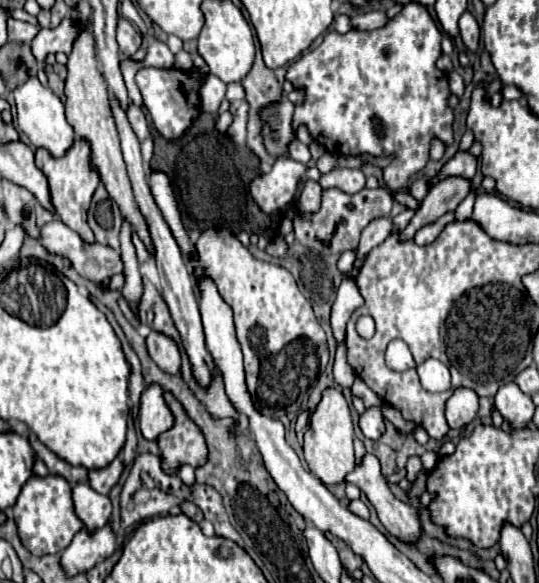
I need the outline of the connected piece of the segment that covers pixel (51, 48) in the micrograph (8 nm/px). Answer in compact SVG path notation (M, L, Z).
M67 16L53 30L41 28L39 34L31 42L31 52L39 62L45 60L47 54L57 54L57 52L69 54L73 50L73 44L75 44L79 32L83 32L83 30L87 30L87 26L83 22L79 22L77 16Z

